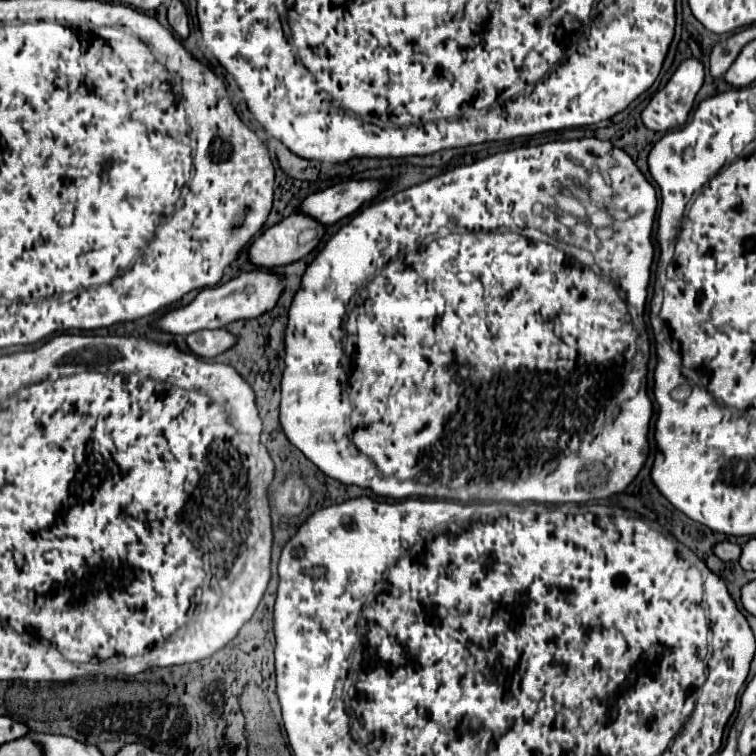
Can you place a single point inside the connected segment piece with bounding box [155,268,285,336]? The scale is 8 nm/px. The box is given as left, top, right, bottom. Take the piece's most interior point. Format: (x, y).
(253, 293)

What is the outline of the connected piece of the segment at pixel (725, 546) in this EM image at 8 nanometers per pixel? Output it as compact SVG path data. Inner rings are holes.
M721 542L713 548L715 556L725 560L725 562L731 562L731 560L739 560L741 556L741 546L739 544L733 544L733 542Z

